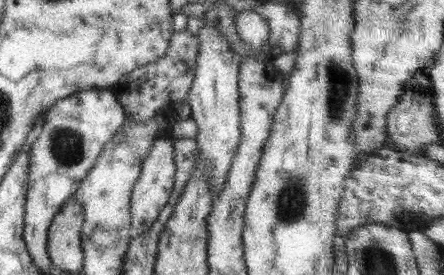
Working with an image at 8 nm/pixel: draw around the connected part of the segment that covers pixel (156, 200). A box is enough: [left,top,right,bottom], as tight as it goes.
[131,138,175,234]

